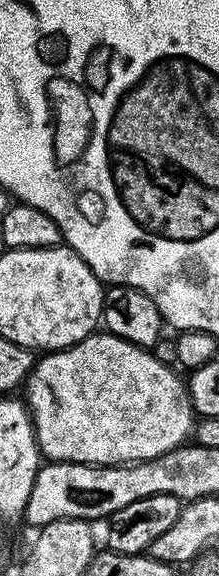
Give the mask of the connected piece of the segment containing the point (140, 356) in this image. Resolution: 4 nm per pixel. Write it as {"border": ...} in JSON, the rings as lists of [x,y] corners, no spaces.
{"border":[[[94,333],[74,347],[66,347],[64,351],[51,351],[42,354],[34,362],[33,372],[23,384],[23,398],[33,419],[33,428],[37,434],[37,444],[42,456],[55,463],[142,463],[145,459],[154,459],[163,453],[171,453],[179,446],[188,444],[195,431],[195,412],[189,399],[189,388],[184,378],[173,372],[174,368],[168,363],[159,361],[153,356],[152,350],[135,345],[123,337],[115,337],[108,333]]]}

